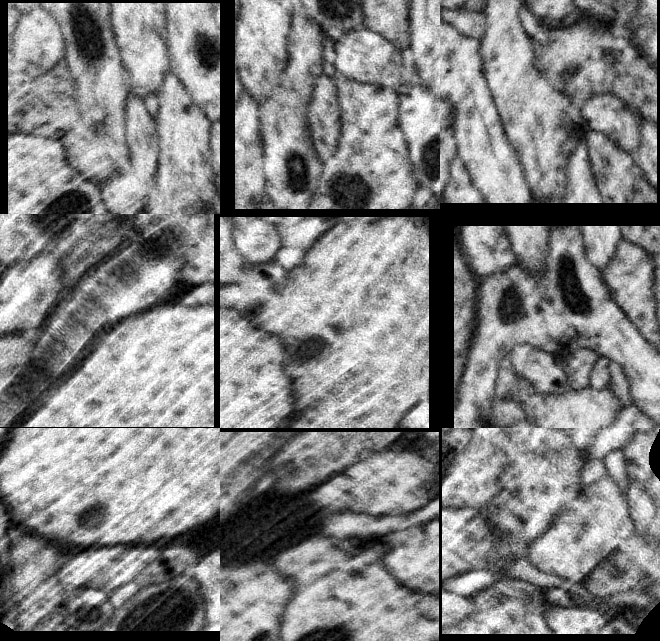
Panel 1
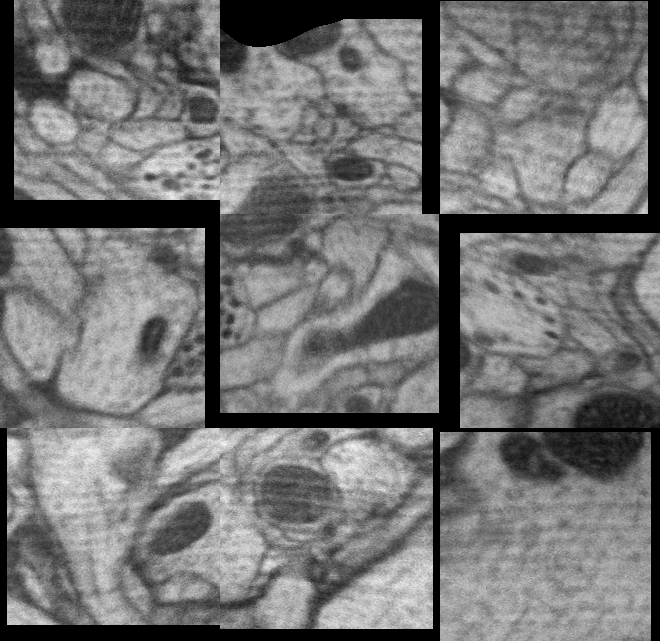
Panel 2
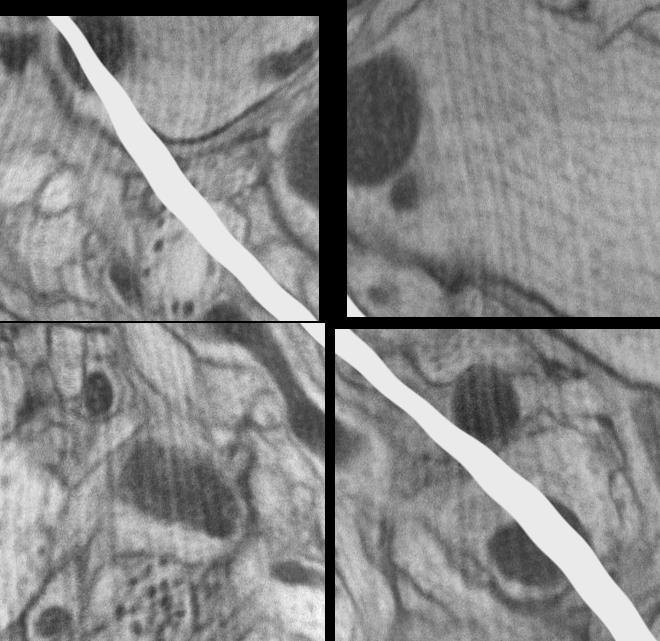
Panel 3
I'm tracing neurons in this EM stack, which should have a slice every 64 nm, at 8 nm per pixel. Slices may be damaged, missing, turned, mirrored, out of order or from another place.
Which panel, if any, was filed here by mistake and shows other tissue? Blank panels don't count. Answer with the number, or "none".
1

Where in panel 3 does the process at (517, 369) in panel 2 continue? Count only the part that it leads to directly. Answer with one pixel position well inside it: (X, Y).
(282, 260)

